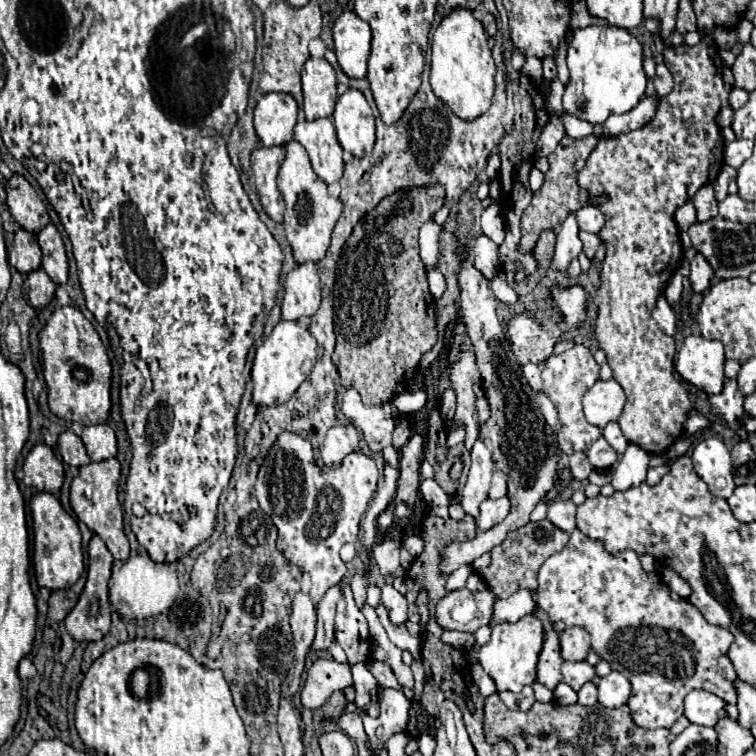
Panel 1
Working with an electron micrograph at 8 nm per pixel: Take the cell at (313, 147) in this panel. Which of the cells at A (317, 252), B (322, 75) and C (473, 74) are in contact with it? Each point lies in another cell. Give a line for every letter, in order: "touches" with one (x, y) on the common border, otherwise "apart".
A: touches (310, 161)
B: touches (316, 118)
C: apart

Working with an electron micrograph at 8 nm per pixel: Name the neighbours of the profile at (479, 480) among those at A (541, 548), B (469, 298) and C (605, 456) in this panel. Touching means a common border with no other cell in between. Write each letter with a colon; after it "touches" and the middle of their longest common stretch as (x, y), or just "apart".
A: apart
B: touches (489, 450)
C: apart

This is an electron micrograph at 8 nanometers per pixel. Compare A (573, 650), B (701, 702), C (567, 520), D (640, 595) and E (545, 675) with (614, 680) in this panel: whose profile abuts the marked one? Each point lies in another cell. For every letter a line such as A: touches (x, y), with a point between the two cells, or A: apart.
A: apart
B: apart
C: apart
D: touches (628, 681)
E: apart

